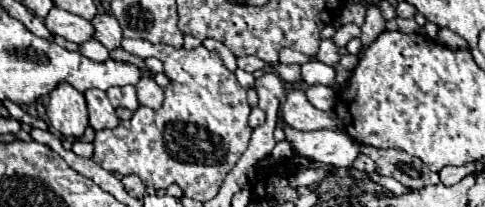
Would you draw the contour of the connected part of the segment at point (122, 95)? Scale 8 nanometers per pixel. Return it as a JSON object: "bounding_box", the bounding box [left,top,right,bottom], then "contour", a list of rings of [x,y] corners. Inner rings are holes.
{"bounding_box":[106,86,140,110],"contour":[[[112,86],[106,90],[110,102],[114,108],[122,106],[122,108],[128,108],[128,110],[138,110],[140,104],[138,104],[138,98],[136,98],[136,88],[134,86]]]}

